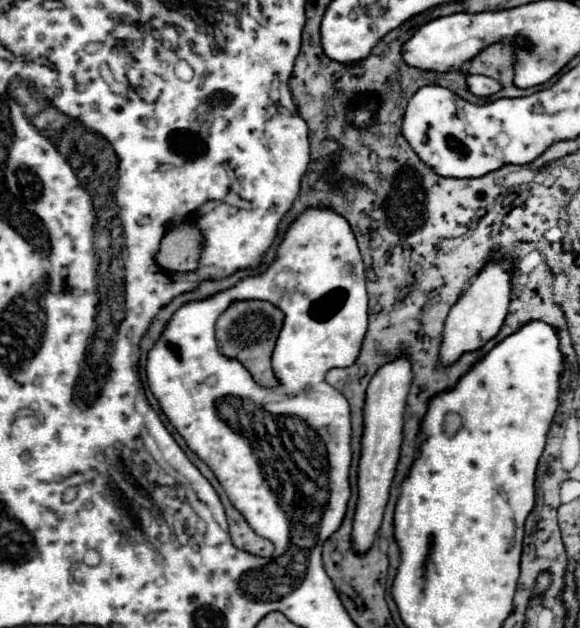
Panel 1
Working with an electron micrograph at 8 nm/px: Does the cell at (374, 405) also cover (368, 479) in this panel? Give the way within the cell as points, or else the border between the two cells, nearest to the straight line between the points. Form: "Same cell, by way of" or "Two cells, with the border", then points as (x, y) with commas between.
Same cell, by way of (372, 442)

